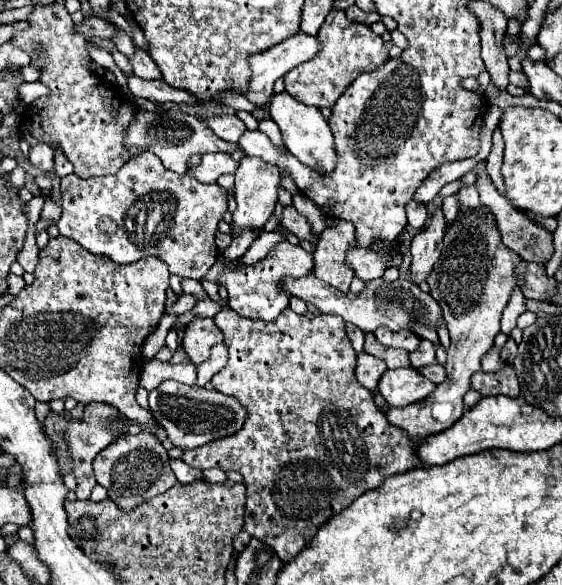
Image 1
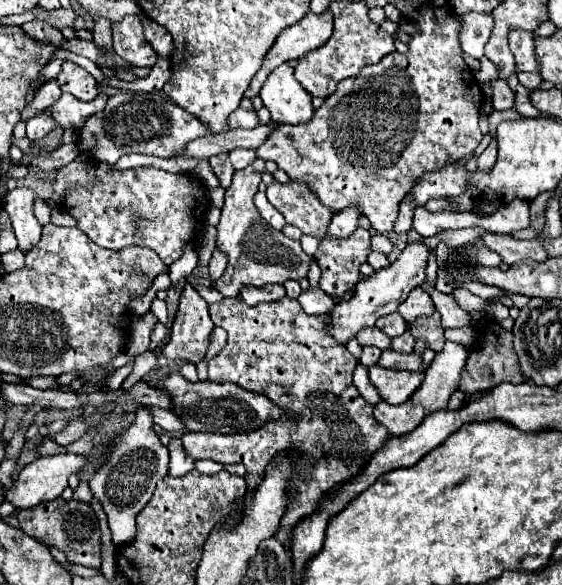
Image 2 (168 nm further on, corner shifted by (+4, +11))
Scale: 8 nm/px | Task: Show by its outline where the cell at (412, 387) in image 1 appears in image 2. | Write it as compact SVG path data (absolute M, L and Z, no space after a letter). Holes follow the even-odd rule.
M370 366L368 372L370 372L370 382L376 386L380 398L388 404L406 402L424 378L422 372L402 372L382 366Z

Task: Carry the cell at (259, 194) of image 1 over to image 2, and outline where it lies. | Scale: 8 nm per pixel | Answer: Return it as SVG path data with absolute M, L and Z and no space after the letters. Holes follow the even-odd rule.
M254 160L244 170L236 170L232 186L226 190L226 202L218 222L216 248L228 256L228 266L218 280L218 290L224 296L238 296L246 286L266 286L284 284L288 278L300 280L306 276L312 258L304 254L298 240L286 238L282 232L270 230L254 206L254 194L262 182L260 174L264 170L264 160Z

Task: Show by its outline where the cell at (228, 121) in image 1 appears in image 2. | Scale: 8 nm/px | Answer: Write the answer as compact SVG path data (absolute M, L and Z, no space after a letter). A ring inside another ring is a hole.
M234 110L232 112L232 118L230 118L230 126L232 128L256 128L260 122L258 122L258 116L254 110Z

